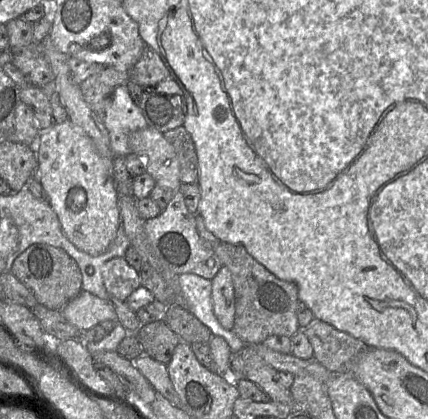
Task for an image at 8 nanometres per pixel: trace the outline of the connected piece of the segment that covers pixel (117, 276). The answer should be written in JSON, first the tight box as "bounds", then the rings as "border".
{"bounds":[102,257,141,301],"border":[[[124,257],[107,261],[102,267],[102,278],[107,292],[121,301],[141,286],[139,272]]]}

